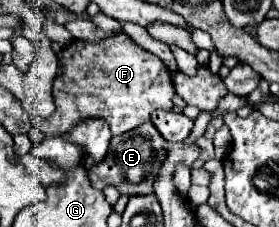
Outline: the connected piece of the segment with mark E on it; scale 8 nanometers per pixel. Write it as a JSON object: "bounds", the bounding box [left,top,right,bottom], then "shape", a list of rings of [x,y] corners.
{"bounds":[90,122,164,196],"shape":[[[146,122],[122,136],[114,136],[110,142],[110,152],[106,154],[106,158],[100,164],[94,164],[94,168],[90,170],[90,182],[94,188],[102,190],[108,184],[114,184],[122,194],[134,196],[134,194],[148,194],[154,192],[152,184],[156,180],[156,174],[162,166],[164,160],[164,138],[160,136],[160,132],[154,128],[152,122]]]}

